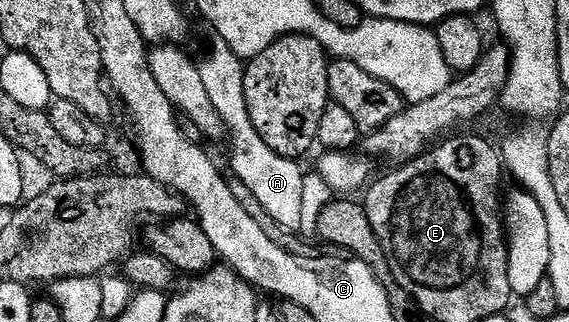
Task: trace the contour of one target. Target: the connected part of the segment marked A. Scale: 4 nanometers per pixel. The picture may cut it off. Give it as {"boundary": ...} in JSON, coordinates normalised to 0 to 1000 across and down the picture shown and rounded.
{"boundary":[[[376,124],[369,143],[369,171],[348,193],[348,220],[351,224],[351,248],[359,248],[359,276],[366,283],[366,298],[371,301],[373,323],[380,332],[380,348],[387,348],[387,373],[397,385],[401,444],[404,441],[406,460],[411,463],[409,550],[432,575],[436,596],[443,596],[443,609],[450,609],[450,621],[457,621],[464,658],[480,671],[489,696],[496,696],[506,714],[525,717],[531,708],[531,665],[541,649],[538,553],[531,543],[531,528],[524,519],[525,506],[518,494],[501,491],[478,472],[478,460],[471,460],[471,447],[464,447],[457,410],[450,410],[450,398],[436,360],[436,323],[429,311],[429,236],[432,224],[427,183],[417,180],[401,149],[401,137],[394,137],[388,124]]]}

